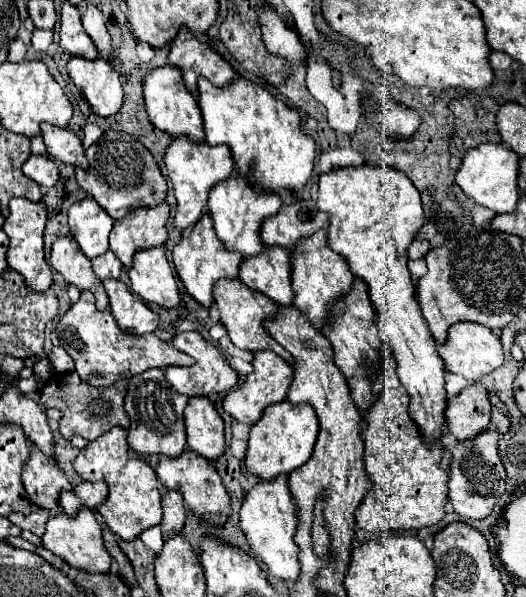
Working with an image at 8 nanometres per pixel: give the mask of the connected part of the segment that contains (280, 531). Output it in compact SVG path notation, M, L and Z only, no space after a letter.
M278 475L276 479L260 481L244 493L244 501L240 507L240 529L248 537L248 543L256 557L260 557L268 565L270 575L284 581L294 581L296 575L300 575L300 549L298 545L294 545L296 505L292 505L288 475Z

